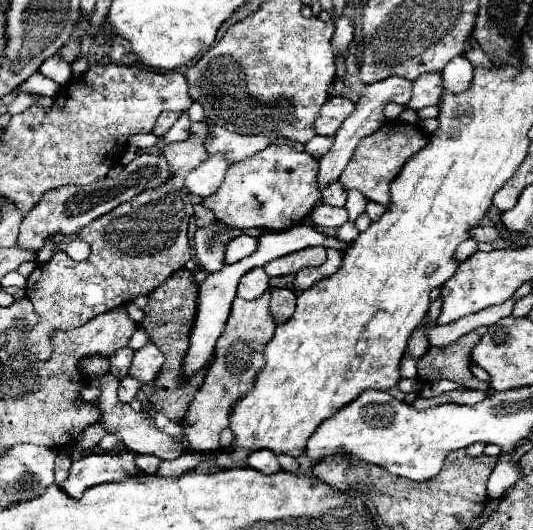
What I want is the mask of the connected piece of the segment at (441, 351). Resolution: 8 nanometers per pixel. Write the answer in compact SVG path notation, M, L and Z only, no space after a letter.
M487 326L475 328L473 332L461 336L447 348L429 348L427 354L417 362L419 380L435 382L435 380L447 378L469 390L489 390L489 384L477 380L469 368L471 348L477 344L477 340L481 340L485 330Z

